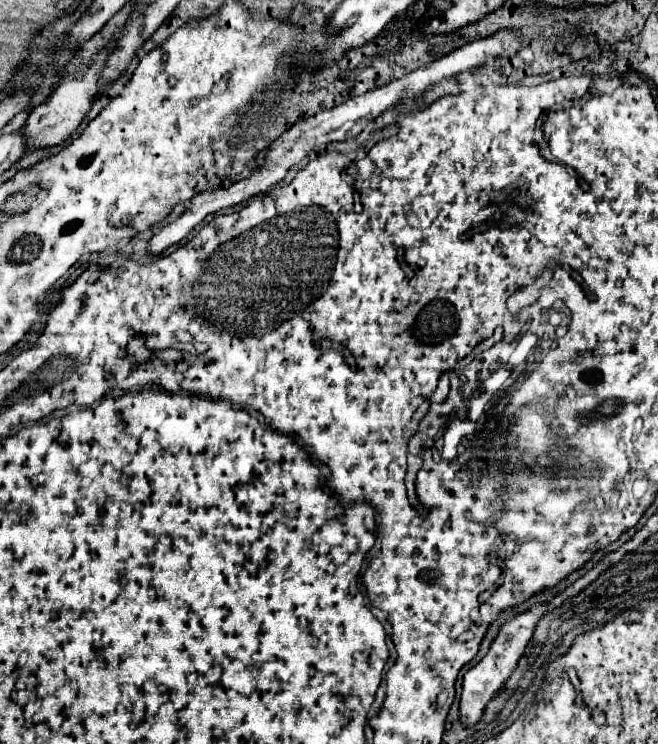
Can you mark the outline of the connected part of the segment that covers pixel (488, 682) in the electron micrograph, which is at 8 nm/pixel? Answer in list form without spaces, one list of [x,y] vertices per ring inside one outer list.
[[[577,580],[573,586],[569,586],[567,590],[563,590],[559,596],[555,596],[555,598],[551,600],[551,604],[533,606],[529,612],[523,612],[523,614],[515,616],[511,622],[507,622],[507,624],[501,628],[499,636],[497,636],[495,642],[491,644],[489,654],[487,654],[477,666],[473,666],[473,668],[465,674],[465,680],[463,680],[463,694],[461,694],[461,702],[459,702],[459,720],[461,720],[463,726],[475,726],[475,724],[483,718],[483,712],[485,712],[487,702],[499,694],[499,690],[505,686],[509,674],[517,668],[517,662],[519,662],[519,658],[523,656],[525,646],[529,644],[529,640],[531,640],[531,636],[533,636],[533,632],[535,632],[539,620],[541,620],[545,614],[549,614],[549,612],[553,612],[555,608],[559,608],[565,600],[569,600],[569,598],[573,598],[573,596],[577,596],[577,594],[579,594],[579,580]]]

